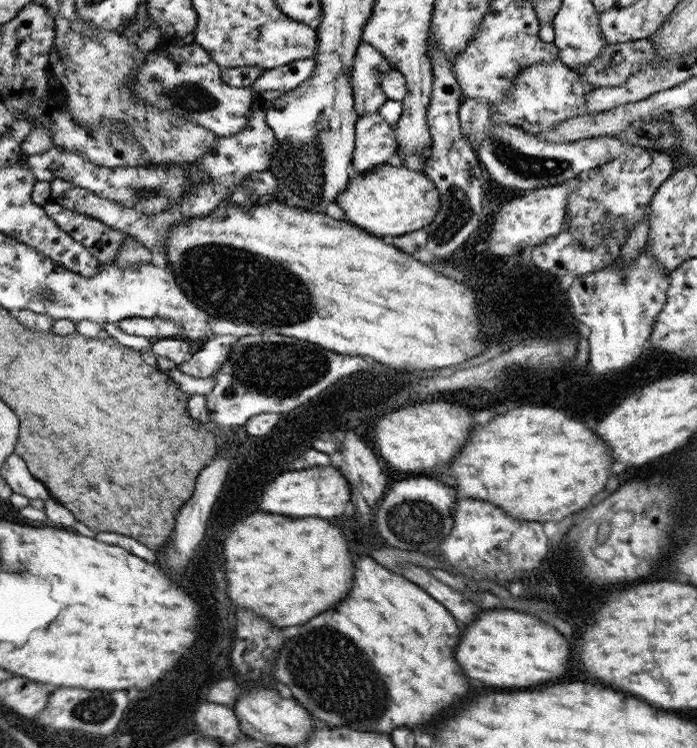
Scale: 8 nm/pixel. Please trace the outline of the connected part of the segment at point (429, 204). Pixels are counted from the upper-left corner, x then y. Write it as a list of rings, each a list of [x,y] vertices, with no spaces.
[[[384,164],[357,174],[356,178],[348,183],[348,189],[339,195],[339,206],[345,212],[348,222],[368,231],[371,235],[383,238],[384,236],[402,236],[432,224],[440,210],[441,200],[433,180],[428,178],[421,169],[404,164],[400,167]]]

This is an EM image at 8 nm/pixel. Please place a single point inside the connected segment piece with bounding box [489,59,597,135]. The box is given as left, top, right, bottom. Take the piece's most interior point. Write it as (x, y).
(544, 95)

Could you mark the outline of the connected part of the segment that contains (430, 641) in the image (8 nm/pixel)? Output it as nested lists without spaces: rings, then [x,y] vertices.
[[[364,554],[362,558],[356,558],[356,582],[352,582],[352,594],[348,594],[348,598],[344,602],[338,602],[332,610],[326,610],[324,614],[320,614],[312,622],[306,622],[300,628],[300,632],[286,642],[286,648],[282,648],[282,652],[280,652],[274,676],[276,676],[278,682],[282,682],[282,684],[286,684],[290,688],[292,696],[302,706],[308,706],[307,709],[312,710],[314,718],[319,723],[336,727],[352,727],[354,730],[361,730],[362,732],[374,732],[374,730],[376,732],[390,732],[390,730],[396,730],[400,726],[418,728],[418,726],[426,726],[426,724],[436,722],[440,716],[444,716],[450,708],[460,704],[472,692],[472,688],[468,688],[470,680],[460,672],[460,666],[454,660],[454,648],[456,648],[458,638],[460,638],[460,628],[458,628],[454,616],[448,614],[448,610],[440,602],[436,602],[432,596],[428,596],[422,588],[418,588],[410,580],[388,572],[370,555]]]

